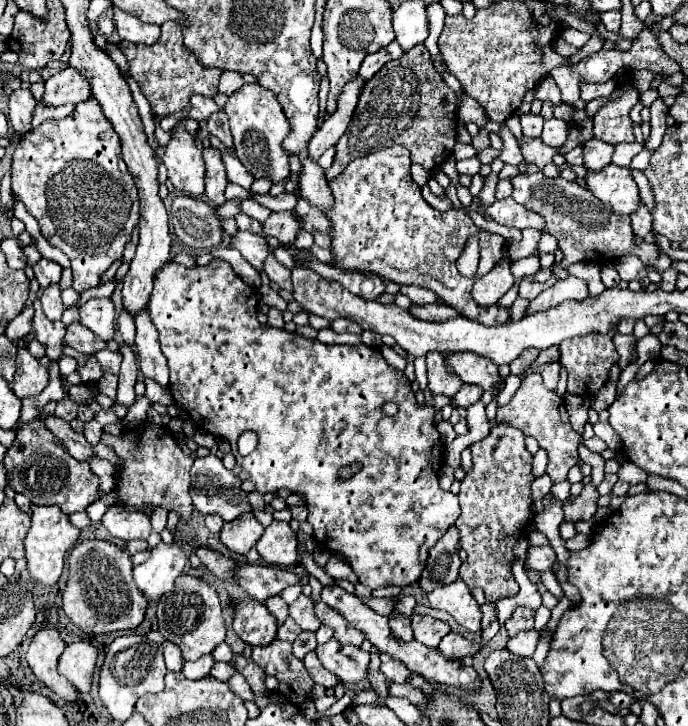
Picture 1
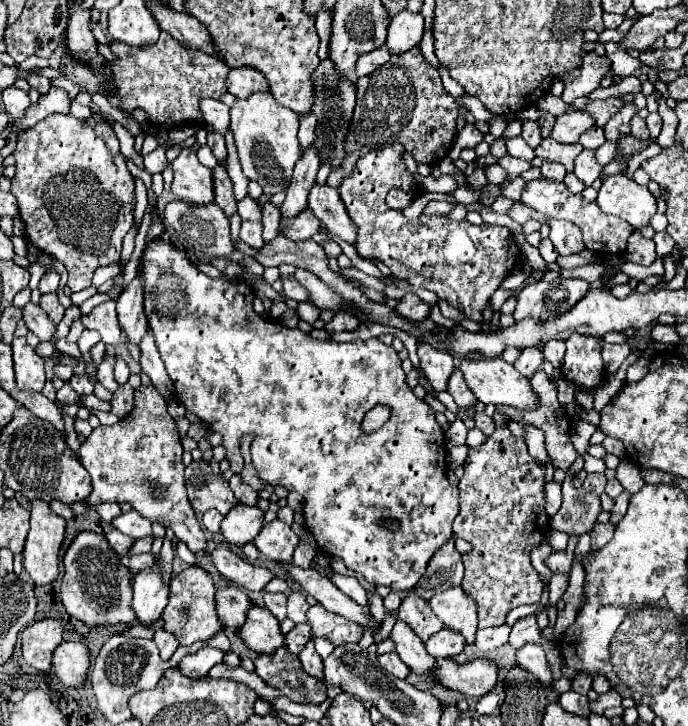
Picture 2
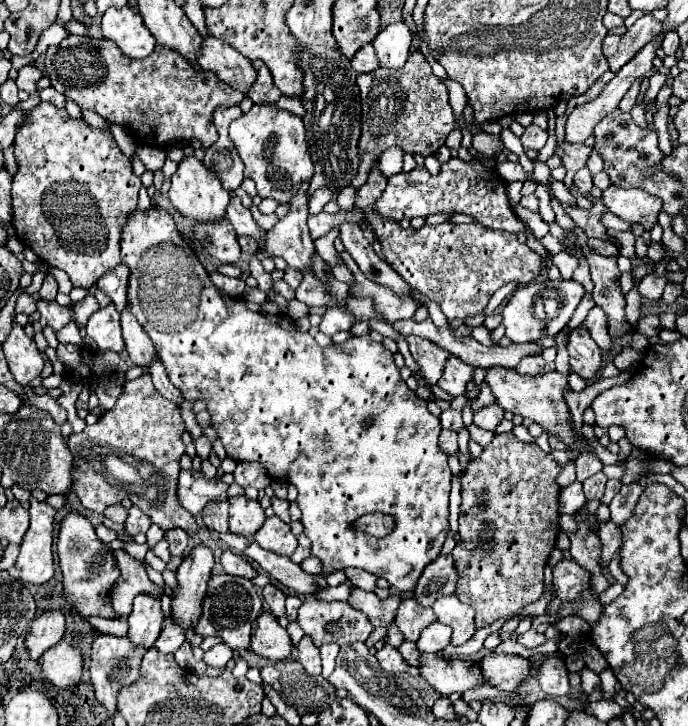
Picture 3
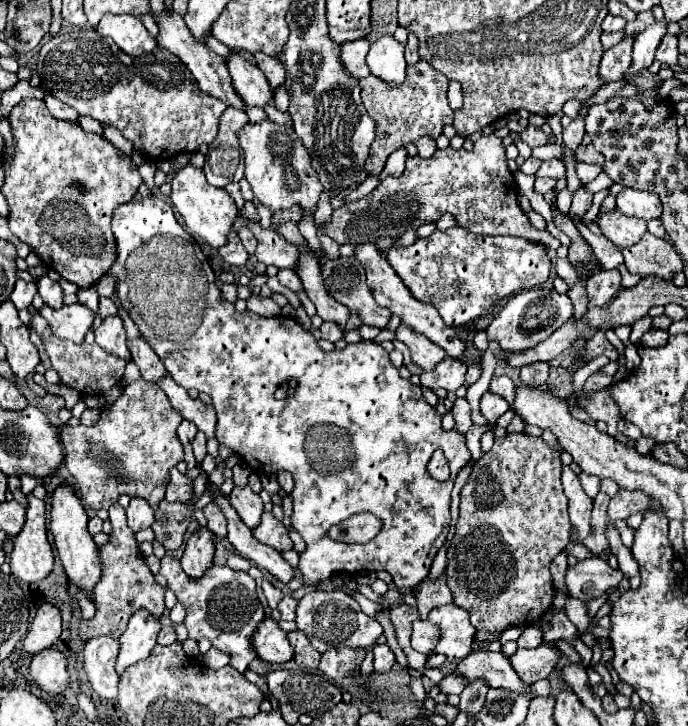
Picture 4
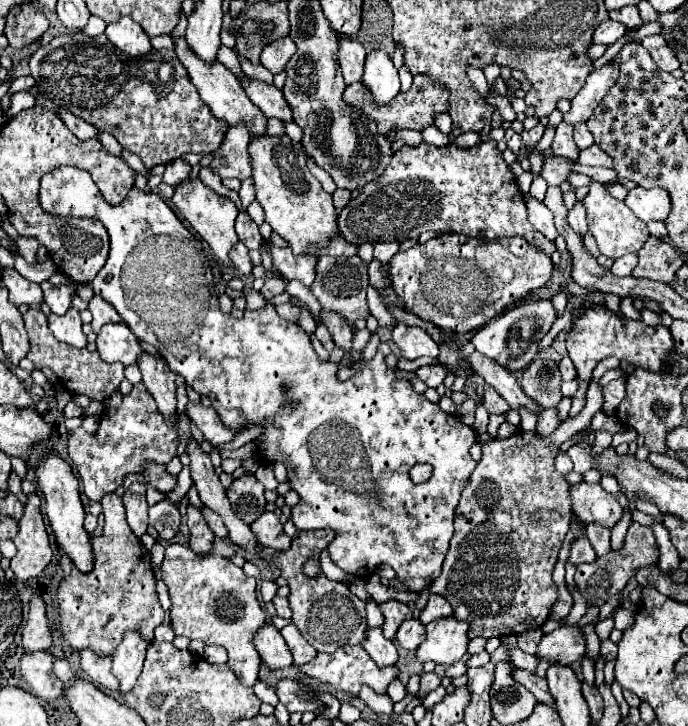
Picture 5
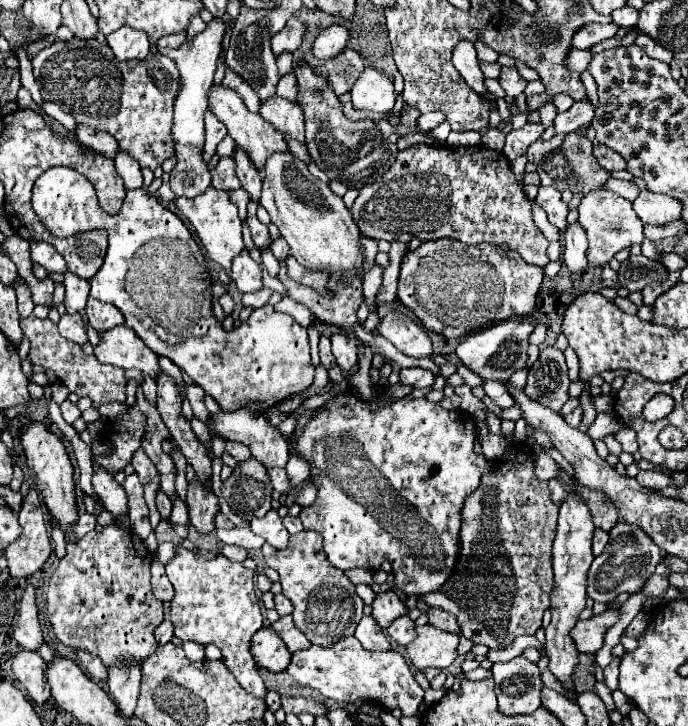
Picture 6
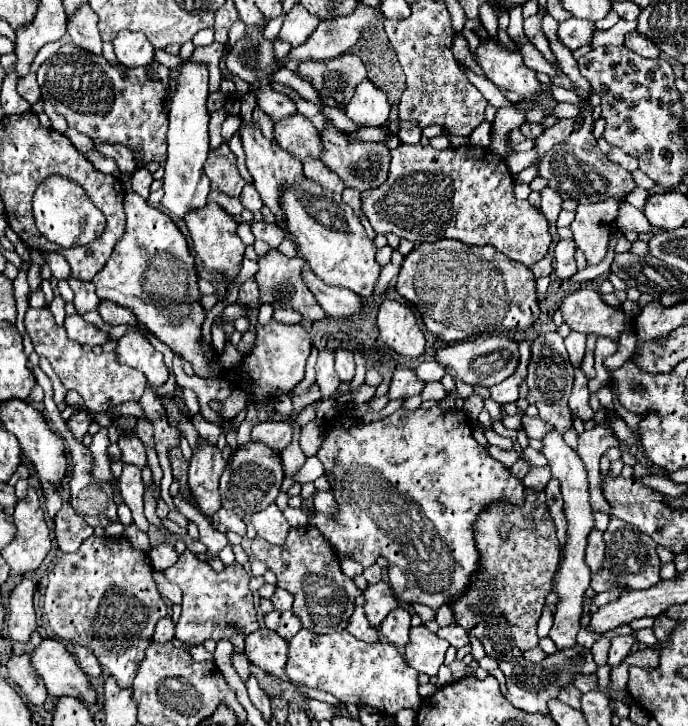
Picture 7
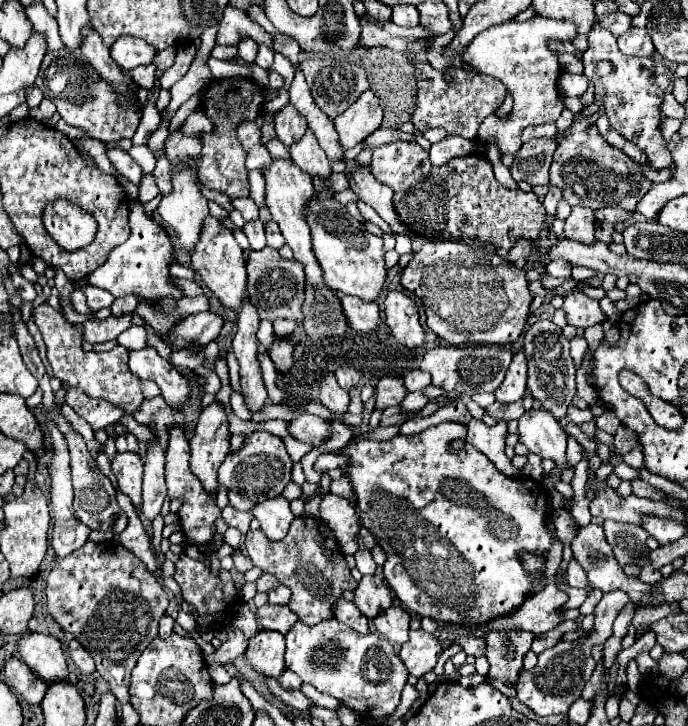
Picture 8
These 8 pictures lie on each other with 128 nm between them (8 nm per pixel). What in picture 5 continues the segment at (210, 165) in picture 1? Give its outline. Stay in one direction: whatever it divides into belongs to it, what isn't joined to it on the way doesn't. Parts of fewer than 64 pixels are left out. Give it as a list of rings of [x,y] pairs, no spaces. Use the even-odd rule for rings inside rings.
[[[268,244],[268,252],[272,256],[273,268],[280,272],[284,278],[300,280],[306,288],[314,282],[316,274],[316,258],[310,254],[294,256],[290,248],[278,248],[274,244]],[[306,309],[301,310],[298,324],[308,335],[312,335],[315,333],[316,322],[311,316],[310,312]]]

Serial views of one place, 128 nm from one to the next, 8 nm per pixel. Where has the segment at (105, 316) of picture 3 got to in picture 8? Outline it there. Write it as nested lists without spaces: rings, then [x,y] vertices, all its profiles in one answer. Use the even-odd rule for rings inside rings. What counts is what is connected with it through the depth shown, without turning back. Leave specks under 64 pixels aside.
[[[144,346],[142,350],[130,350],[128,366],[142,380],[154,380],[162,390],[162,398],[170,406],[182,406],[188,400],[190,380],[182,376],[170,362],[160,358],[156,348]]]

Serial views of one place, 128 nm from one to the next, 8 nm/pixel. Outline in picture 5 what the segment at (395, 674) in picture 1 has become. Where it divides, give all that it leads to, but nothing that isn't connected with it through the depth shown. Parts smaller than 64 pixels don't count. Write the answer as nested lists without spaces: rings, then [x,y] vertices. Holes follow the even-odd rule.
[[[368,628],[368,638],[366,638],[362,648],[370,654],[370,658],[376,662],[378,668],[394,666],[396,660],[398,660],[394,642],[386,640],[380,628]],[[395,679],[389,685],[387,693],[394,703],[401,701],[408,694],[405,685],[403,685],[399,679]]]

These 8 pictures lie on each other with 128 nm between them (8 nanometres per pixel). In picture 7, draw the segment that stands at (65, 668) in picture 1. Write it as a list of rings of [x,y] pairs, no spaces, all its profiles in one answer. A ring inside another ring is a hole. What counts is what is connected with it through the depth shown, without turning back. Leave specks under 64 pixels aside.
[[[30,654],[12,656],[6,666],[8,666],[10,680],[20,688],[20,692],[24,694],[26,700],[30,700],[32,704],[42,704],[48,698],[48,692],[46,692],[42,680],[38,678],[36,670],[32,668]]]

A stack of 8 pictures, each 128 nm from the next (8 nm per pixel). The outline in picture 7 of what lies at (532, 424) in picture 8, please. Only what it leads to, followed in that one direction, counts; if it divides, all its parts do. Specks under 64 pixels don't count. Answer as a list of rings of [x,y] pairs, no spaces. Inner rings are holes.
[[[554,430],[546,432],[542,442],[544,442],[542,454],[548,460],[552,478],[556,478],[560,482],[560,492],[564,498],[564,516],[568,522],[562,562],[552,580],[552,592],[558,596],[558,602],[556,602],[556,610],[554,610],[554,624],[548,634],[548,638],[556,644],[558,650],[566,650],[576,644],[576,634],[580,630],[580,616],[584,610],[584,592],[588,590],[590,576],[592,576],[588,564],[584,562],[584,552],[586,552],[586,544],[588,544],[586,542],[588,534],[594,528],[594,518],[592,518],[590,492],[588,492],[588,474],[586,474],[586,468],[584,468],[584,462],[580,460],[580,456],[564,442],[560,432],[554,432]]]

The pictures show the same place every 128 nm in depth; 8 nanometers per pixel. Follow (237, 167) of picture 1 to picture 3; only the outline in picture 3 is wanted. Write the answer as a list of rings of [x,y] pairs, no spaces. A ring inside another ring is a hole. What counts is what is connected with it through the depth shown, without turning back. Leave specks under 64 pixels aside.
[[[70,36],[70,38],[66,38],[60,46],[50,46],[50,48],[48,48],[46,60],[44,60],[44,72],[46,72],[46,76],[50,78],[52,86],[54,86],[60,94],[64,94],[68,100],[74,100],[80,108],[84,108],[84,110],[94,110],[94,112],[98,112],[102,118],[112,120],[112,122],[116,122],[116,124],[122,124],[122,126],[130,128],[130,132],[132,132],[134,136],[140,136],[140,142],[156,144],[156,146],[160,146],[160,148],[168,148],[168,146],[176,144],[178,140],[192,140],[192,138],[194,138],[194,140],[200,140],[200,142],[204,144],[204,148],[210,148],[210,146],[218,140],[216,128],[214,128],[214,124],[212,124],[212,112],[214,112],[220,104],[224,104],[224,106],[236,106],[236,104],[242,102],[242,98],[244,98],[242,92],[238,92],[238,90],[234,90],[232,86],[228,86],[226,82],[218,80],[216,72],[212,72],[212,70],[200,70],[200,72],[196,72],[196,68],[194,68],[184,56],[180,56],[180,52],[174,52],[172,48],[160,46],[160,44],[154,48],[154,54],[152,54],[152,56],[148,56],[148,58],[144,58],[144,60],[132,60],[132,58],[124,56],[124,54],[120,52],[120,48],[118,48],[112,40],[94,40],[94,38],[84,38],[84,36]]]

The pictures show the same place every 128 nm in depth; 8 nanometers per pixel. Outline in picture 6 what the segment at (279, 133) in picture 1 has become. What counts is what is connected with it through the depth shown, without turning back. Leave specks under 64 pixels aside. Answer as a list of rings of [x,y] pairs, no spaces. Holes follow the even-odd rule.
[[[276,152],[266,160],[260,204],[288,242],[292,258],[296,258],[304,268],[320,268],[326,272],[356,268],[358,276],[362,276],[364,254],[358,246],[360,230],[356,228],[348,208],[342,198],[336,196],[328,184],[314,178],[306,164],[292,152]]]

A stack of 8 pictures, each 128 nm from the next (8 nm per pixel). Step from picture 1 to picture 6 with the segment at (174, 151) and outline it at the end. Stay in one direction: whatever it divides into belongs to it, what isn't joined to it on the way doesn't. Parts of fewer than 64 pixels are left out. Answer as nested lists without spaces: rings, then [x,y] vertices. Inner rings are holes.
[[[206,110],[204,114],[205,121],[205,145],[203,150],[203,158],[209,162],[211,157],[216,153],[217,145],[227,135],[227,128],[220,122],[210,110]],[[210,186],[206,192],[202,192],[202,194],[194,196],[194,198],[184,198],[184,196],[178,198],[176,206],[190,220],[190,224],[194,226],[198,238],[202,240],[204,248],[208,250],[208,256],[214,262],[224,264],[226,268],[230,268],[234,256],[238,256],[244,250],[242,220],[238,218],[238,208],[230,202],[230,194]]]

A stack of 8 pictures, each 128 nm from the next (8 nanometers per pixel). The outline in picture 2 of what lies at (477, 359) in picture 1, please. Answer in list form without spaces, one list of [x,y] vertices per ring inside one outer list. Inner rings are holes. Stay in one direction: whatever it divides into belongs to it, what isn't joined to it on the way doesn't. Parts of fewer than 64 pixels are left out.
[[[460,360],[458,368],[464,374],[468,388],[476,394],[476,398],[484,404],[506,404],[514,408],[536,408],[536,394],[532,392],[528,380],[516,372],[514,366],[500,360]]]

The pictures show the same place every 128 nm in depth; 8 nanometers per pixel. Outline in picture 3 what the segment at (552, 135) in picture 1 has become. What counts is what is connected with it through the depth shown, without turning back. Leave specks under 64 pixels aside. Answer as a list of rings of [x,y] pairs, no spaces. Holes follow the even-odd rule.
[[[658,36],[652,44],[648,44],[648,48],[642,48],[626,66],[622,66],[620,72],[616,72],[616,76],[606,84],[606,88],[602,90],[602,94],[600,94],[596,100],[592,100],[592,102],[588,102],[588,104],[582,104],[582,106],[576,106],[576,108],[574,108],[574,112],[568,116],[568,120],[566,120],[565,124],[565,140],[567,142],[584,143],[584,140],[586,140],[588,136],[592,136],[594,126],[596,126],[604,116],[608,116],[610,112],[614,112],[614,110],[618,108],[618,102],[620,102],[622,96],[626,94],[626,90],[632,86],[632,82],[634,82],[638,76],[642,76],[642,74],[646,74],[646,72],[652,70],[652,58],[656,56],[654,50],[662,44],[662,38],[664,38],[664,36]]]

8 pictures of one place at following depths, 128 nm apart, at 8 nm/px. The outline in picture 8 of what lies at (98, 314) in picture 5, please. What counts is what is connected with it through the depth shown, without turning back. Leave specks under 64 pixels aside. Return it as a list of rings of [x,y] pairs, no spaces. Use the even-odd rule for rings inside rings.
[[[124,296],[124,298],[116,298],[110,306],[110,314],[112,316],[122,316],[122,314],[132,314],[134,308],[138,306],[138,300],[132,296]]]

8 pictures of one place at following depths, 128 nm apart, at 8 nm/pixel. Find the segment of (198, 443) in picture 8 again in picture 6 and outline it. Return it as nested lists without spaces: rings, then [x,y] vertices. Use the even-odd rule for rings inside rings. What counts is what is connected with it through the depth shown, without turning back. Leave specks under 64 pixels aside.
[[[194,482],[188,486],[186,492],[186,502],[188,502],[188,514],[190,514],[190,524],[200,532],[200,534],[210,534],[216,530],[214,526],[214,516],[220,510],[218,498],[214,492],[204,492],[200,484]]]

